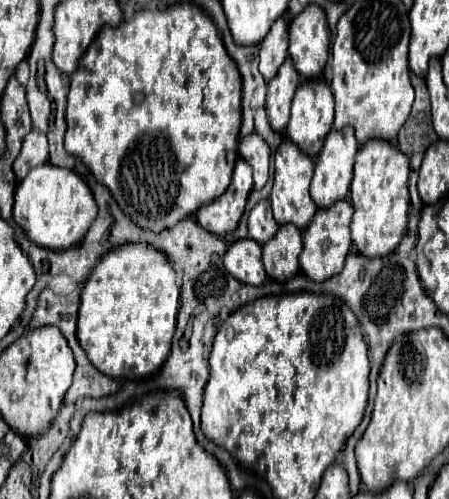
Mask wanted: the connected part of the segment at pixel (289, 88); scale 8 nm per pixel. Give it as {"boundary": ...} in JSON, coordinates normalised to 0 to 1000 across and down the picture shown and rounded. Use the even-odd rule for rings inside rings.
{"boundary":[[[646,114],[628,126],[615,154],[597,166],[592,222],[597,222],[606,259],[624,267],[637,259],[637,246],[646,238],[646,214],[650,214],[650,198],[655,198],[664,166],[668,166],[668,150],[655,138],[655,126]]]}

